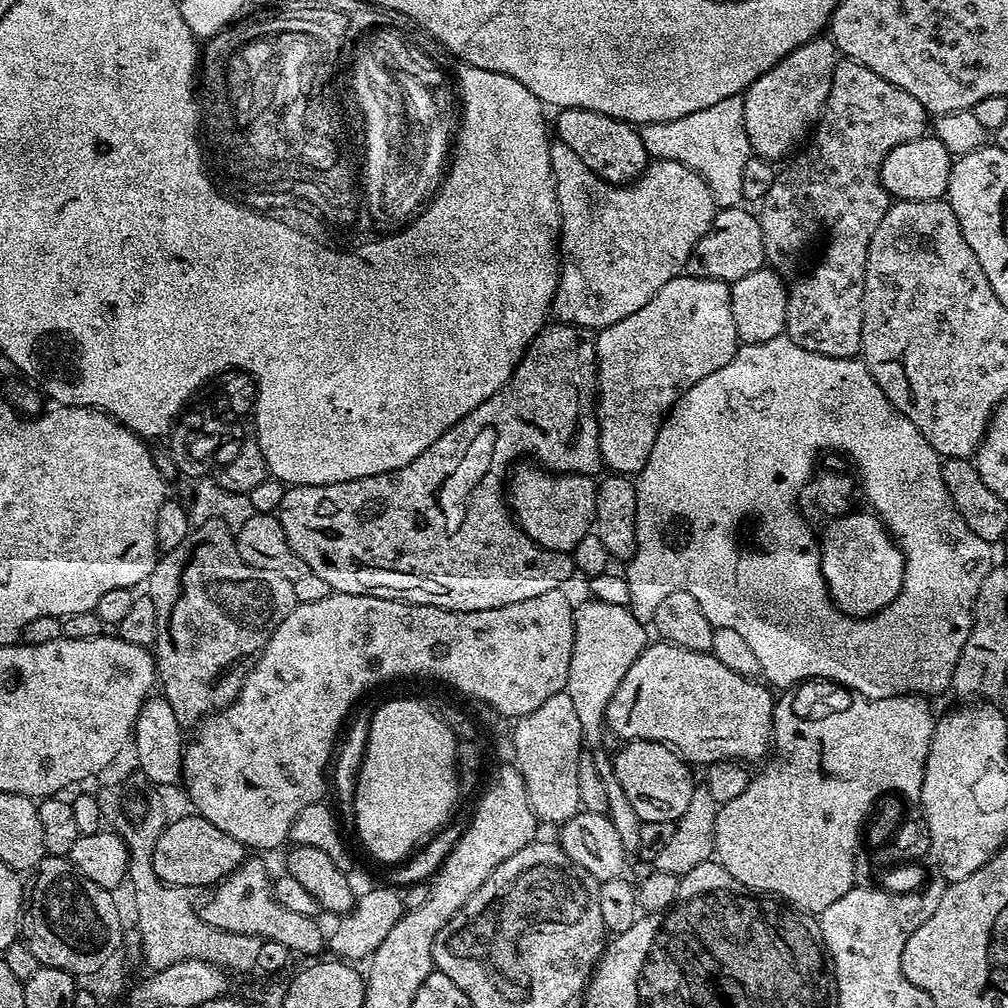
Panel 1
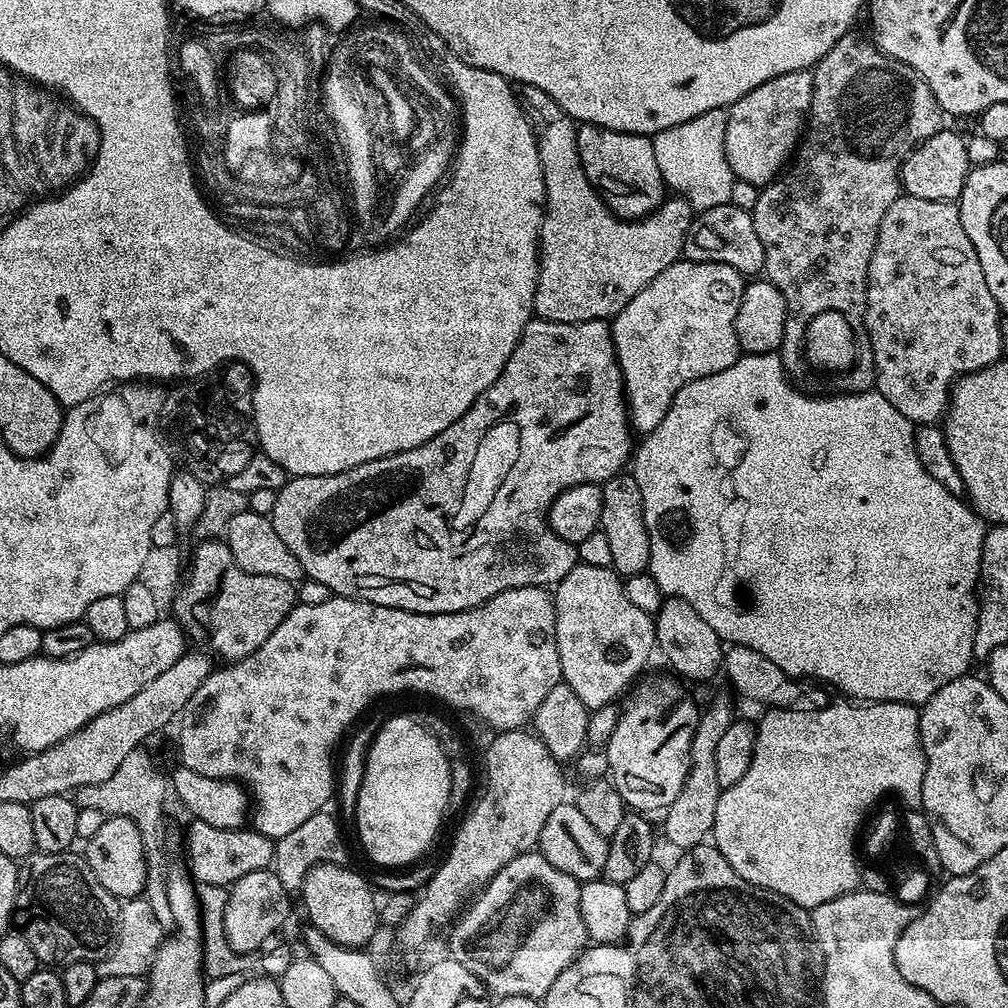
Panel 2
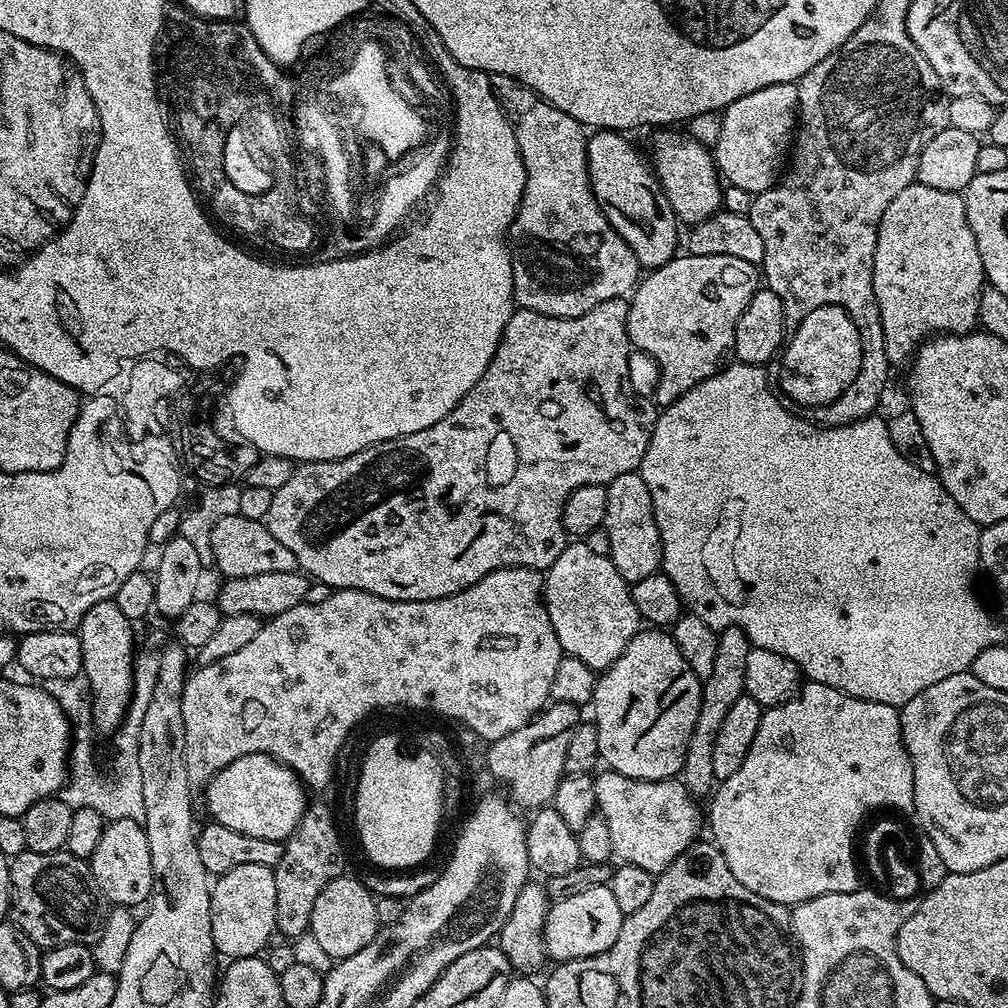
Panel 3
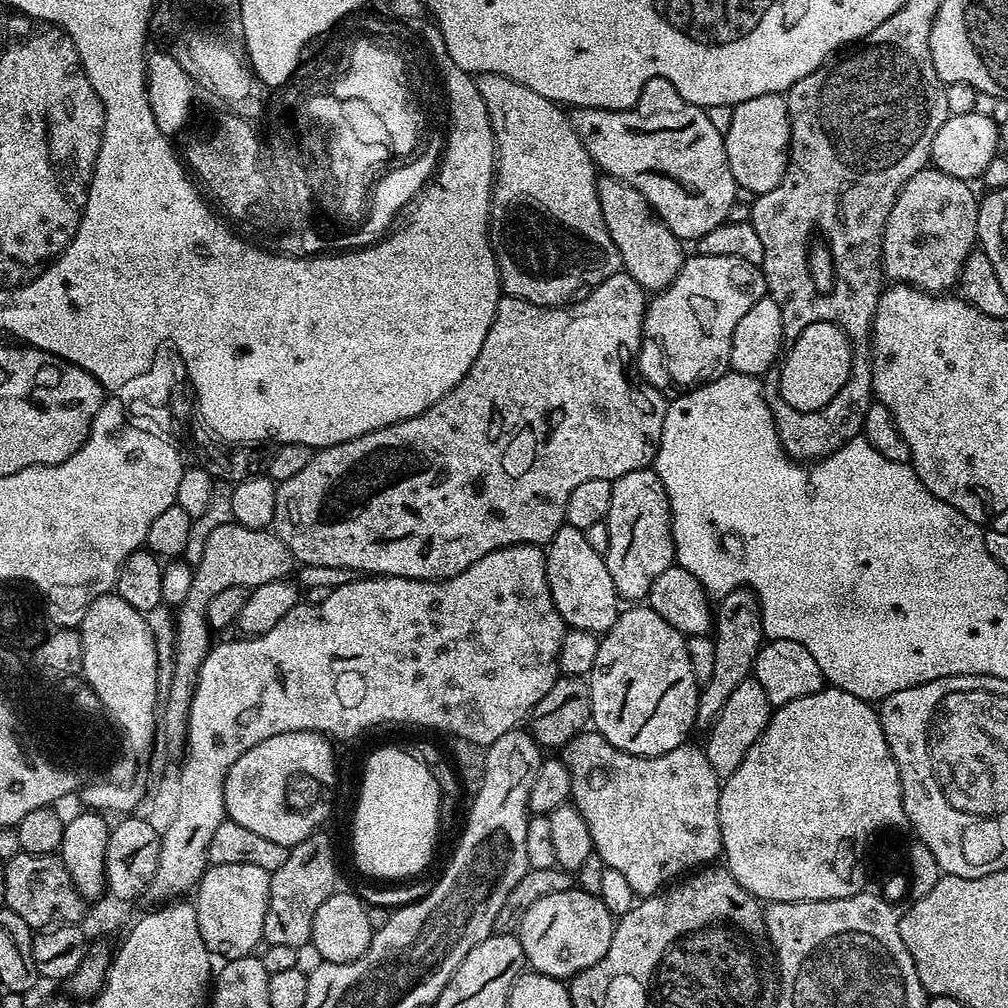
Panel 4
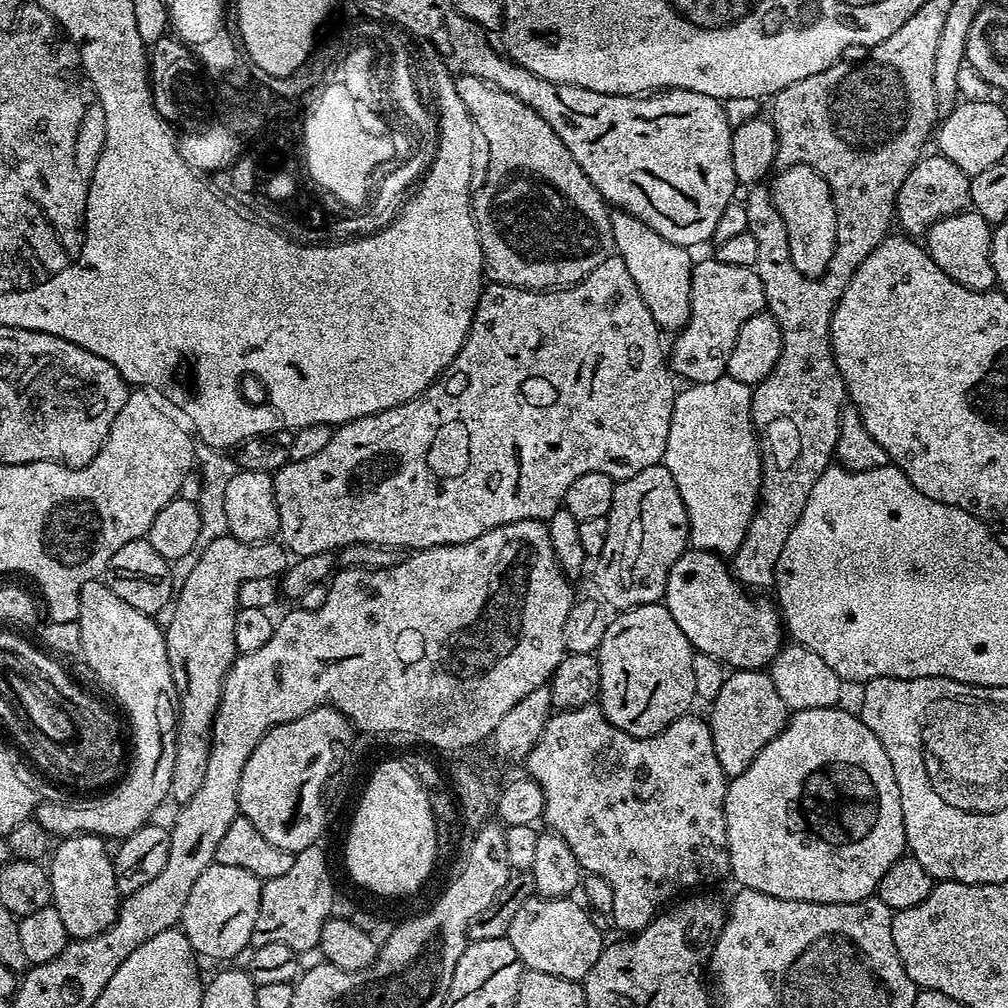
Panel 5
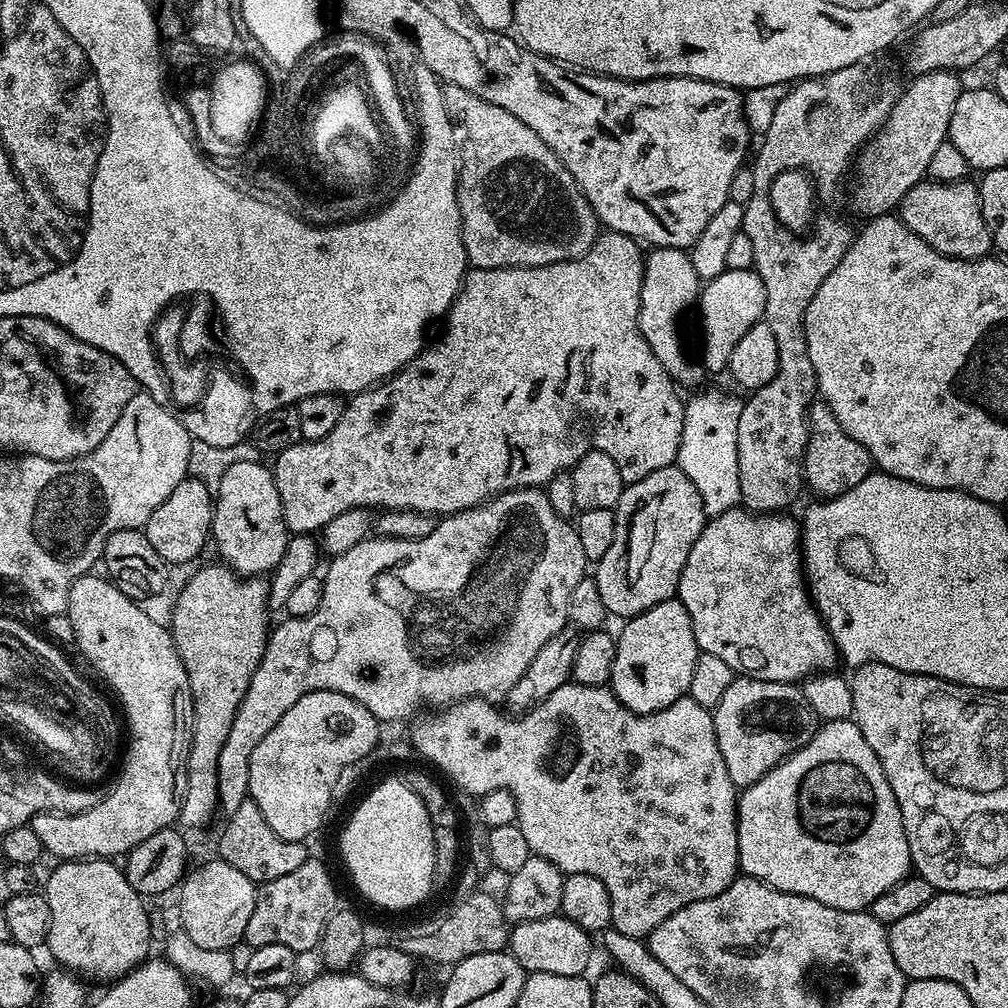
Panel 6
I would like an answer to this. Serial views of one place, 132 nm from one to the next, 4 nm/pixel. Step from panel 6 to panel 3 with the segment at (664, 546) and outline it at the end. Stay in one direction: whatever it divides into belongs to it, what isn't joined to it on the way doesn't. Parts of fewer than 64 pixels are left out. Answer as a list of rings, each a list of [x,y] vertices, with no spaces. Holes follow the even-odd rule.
[[[639,471],[618,474],[618,478],[611,480],[606,487],[604,528],[610,538],[608,557],[614,562],[618,574],[622,574],[629,585],[634,585],[642,578],[650,578],[650,574],[661,571],[662,542],[650,502],[650,490],[646,490],[646,482],[642,482]]]

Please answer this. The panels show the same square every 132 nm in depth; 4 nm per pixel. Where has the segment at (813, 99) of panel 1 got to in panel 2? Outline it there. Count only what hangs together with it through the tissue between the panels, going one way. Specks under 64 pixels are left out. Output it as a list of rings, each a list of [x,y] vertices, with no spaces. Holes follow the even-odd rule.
[[[809,69],[794,70],[762,82],[727,109],[726,162],[737,180],[757,186],[771,184],[793,159],[812,105],[814,78]]]

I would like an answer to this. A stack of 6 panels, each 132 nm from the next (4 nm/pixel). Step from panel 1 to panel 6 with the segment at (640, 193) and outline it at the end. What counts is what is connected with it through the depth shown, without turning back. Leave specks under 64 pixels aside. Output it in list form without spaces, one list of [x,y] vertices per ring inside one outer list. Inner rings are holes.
[[[444,84],[444,101],[462,137],[456,197],[460,233],[469,265],[472,268],[533,268],[586,255],[601,235],[602,225],[582,194],[580,184],[570,170],[566,170],[558,154],[547,148],[526,122],[518,122],[510,110],[502,110],[502,106],[494,106],[494,102],[486,102],[478,98],[478,94],[462,90],[462,86]]]

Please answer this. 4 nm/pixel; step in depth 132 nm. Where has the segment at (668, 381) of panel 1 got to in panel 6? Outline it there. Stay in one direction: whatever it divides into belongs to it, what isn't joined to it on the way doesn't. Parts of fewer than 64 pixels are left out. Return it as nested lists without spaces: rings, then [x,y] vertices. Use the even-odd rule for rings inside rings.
[[[752,268],[726,270],[703,285],[698,297],[698,312],[700,308],[700,328],[704,331],[702,363],[709,373],[723,373],[727,369],[734,346],[738,346],[742,334],[746,334],[750,326],[761,323],[765,306],[766,286],[762,286],[762,278]]]

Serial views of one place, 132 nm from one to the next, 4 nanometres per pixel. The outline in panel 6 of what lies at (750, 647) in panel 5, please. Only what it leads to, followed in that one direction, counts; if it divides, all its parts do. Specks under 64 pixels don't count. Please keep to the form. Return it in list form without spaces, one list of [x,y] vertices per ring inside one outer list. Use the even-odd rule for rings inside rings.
[[[737,506],[726,510],[722,514],[711,517],[705,523],[698,542],[690,550],[690,558],[686,558],[686,566],[682,570],[678,599],[686,606],[686,614],[690,614],[690,622],[694,630],[696,646],[700,652],[714,654],[722,658],[726,666],[730,666],[733,673],[740,676],[749,676],[752,680],[765,680],[766,682],[778,682],[779,684],[796,684],[808,679],[809,676],[827,673],[835,664],[838,664],[836,644],[832,641],[832,635],[824,624],[824,619],[816,611],[811,596],[808,595],[808,586],[804,574],[804,561],[802,559],[802,528],[788,517],[788,514],[757,514],[748,511],[743,506]]]

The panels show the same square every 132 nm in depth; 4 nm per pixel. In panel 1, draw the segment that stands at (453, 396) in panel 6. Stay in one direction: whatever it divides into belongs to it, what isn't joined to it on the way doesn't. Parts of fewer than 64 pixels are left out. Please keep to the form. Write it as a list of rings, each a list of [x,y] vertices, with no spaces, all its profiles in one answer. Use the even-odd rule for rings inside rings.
[[[559,322],[549,323],[541,328],[540,333],[529,342],[528,348],[524,352],[524,357],[518,362],[518,366],[512,372],[512,377],[508,379],[502,386],[502,390],[498,390],[490,398],[486,398],[486,402],[482,402],[482,406],[478,406],[470,414],[466,414],[466,418],[462,418],[450,430],[446,430],[446,434],[442,434],[442,438],[438,438],[438,442],[434,442],[426,450],[422,450],[422,454],[418,454],[418,458],[414,458],[414,462],[410,462],[406,466],[402,466],[397,472],[383,472],[382,474],[374,474],[366,478],[358,478],[350,482],[334,482],[333,484],[298,484],[289,487],[285,491],[282,498],[282,506],[279,510],[280,525],[282,530],[286,530],[286,542],[290,542],[290,546],[294,546],[294,554],[298,554],[298,558],[302,558],[302,562],[306,562],[308,571],[318,574],[318,578],[322,578],[332,587],[333,592],[341,592],[342,594],[350,594],[351,596],[373,596],[374,598],[386,598],[387,600],[401,600],[407,604],[425,604],[426,606],[438,606],[445,608],[451,612],[477,612],[478,610],[494,610],[498,606],[510,606],[514,602],[526,602],[526,598],[538,598],[538,594],[546,594],[555,588],[563,589],[564,583],[571,576],[574,576],[576,567],[572,561],[571,555],[567,552],[555,552],[549,548],[538,546],[532,541],[519,524],[516,523],[511,511],[506,507],[506,492],[502,485],[505,483],[506,477],[509,475],[510,469],[521,458],[531,458],[537,465],[543,466],[550,472],[576,472],[580,476],[595,477],[596,471],[601,471],[602,461],[600,459],[600,427],[596,421],[596,342],[591,331],[576,327],[575,324],[561,324]]]

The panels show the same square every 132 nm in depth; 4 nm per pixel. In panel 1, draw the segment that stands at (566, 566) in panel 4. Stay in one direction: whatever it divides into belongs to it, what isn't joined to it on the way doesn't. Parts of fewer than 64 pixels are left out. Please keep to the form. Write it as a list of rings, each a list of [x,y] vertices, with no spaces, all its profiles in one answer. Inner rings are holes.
[[[585,599],[584,605],[575,609],[574,650],[570,654],[570,674],[567,691],[574,701],[578,722],[582,722],[583,743],[589,749],[599,748],[605,743],[606,710],[618,682],[626,678],[626,670],[634,666],[638,654],[642,654],[650,643],[645,625],[634,618],[627,606],[610,606],[610,602]]]

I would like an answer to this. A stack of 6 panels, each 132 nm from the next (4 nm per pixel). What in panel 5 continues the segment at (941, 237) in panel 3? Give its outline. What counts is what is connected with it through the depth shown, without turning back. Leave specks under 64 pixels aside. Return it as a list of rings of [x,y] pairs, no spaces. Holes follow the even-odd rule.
[[[925,154],[906,174],[906,182],[902,182],[902,190],[898,190],[895,219],[901,233],[912,238],[920,238],[929,228],[955,212],[963,212],[970,204],[970,178],[950,158],[939,154]]]

